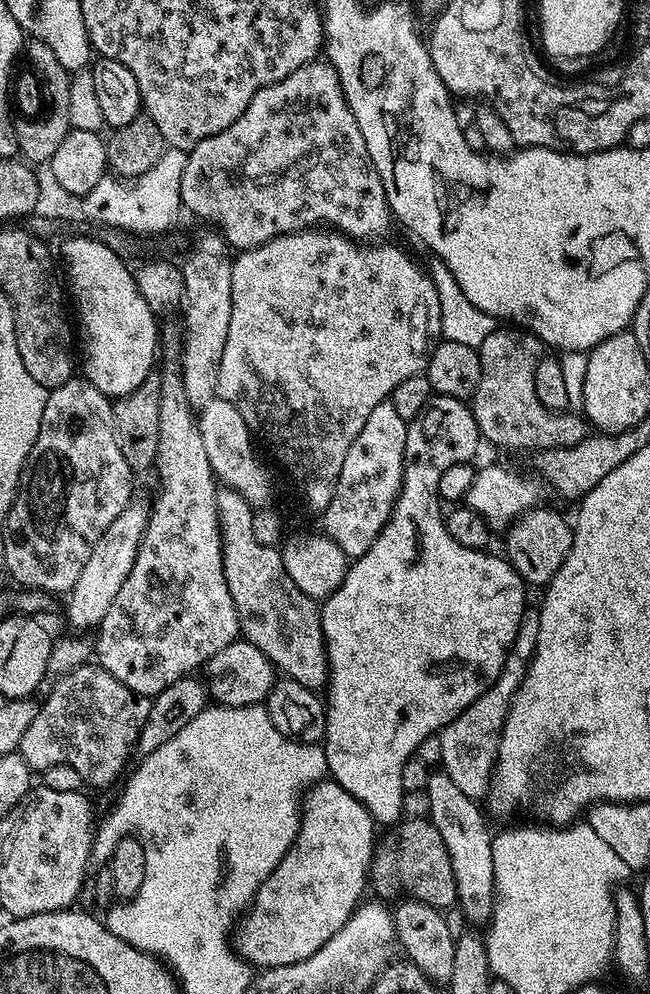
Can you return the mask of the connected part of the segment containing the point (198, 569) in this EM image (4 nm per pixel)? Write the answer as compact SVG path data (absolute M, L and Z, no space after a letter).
M179 323L159 329L158 348L162 360L168 363L161 363L158 368L158 450L154 472L160 475L160 493L156 501L151 501L138 558L134 558L134 566L126 582L122 582L122 590L118 590L114 602L110 602L110 610L106 610L106 618L102 618L95 633L97 636L94 636L94 656L100 667L118 678L122 686L149 698L182 677L193 675L197 671L195 668L203 669L218 650L230 646L240 636L238 610L234 598L230 598L226 570L222 566L224 543L218 526L218 479L206 456L205 443L197 428L197 415L186 398L182 366L177 362L184 353L184 334Z

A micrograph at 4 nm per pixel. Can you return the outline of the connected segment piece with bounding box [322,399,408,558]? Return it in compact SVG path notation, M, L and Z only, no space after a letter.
M391 399L383 400L366 418L366 426L354 438L346 462L342 462L342 474L338 474L338 486L330 506L322 513L324 535L332 539L348 558L366 554L386 526L396 495L400 493L404 477L404 455L408 421L394 411Z

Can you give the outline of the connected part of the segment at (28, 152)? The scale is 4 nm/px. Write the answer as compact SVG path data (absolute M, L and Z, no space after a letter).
M31 38L25 39L22 52L25 57L28 55L28 60L32 63L30 65L31 71L35 73L37 80L43 87L43 107L46 111L31 118L20 118L15 121L16 147L19 155L29 165L47 165L54 158L54 150L58 150L62 138L66 138L66 134L73 129L70 122L70 82L72 76L66 70L66 66L62 66L62 62L58 62L54 50L50 50L50 46L46 46L46 42Z

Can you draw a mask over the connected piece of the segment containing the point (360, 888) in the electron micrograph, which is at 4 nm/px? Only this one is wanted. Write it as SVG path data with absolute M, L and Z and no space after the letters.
M331 778L316 781L302 797L300 829L290 846L290 850L286 850L282 862L278 862L278 866L270 874L270 878L266 878L266 882L262 882L262 886L256 892L256 896L252 900L250 907L241 915L238 923L235 925L234 931L231 933L230 939L233 948L236 950L236 955L242 957L247 964L263 970L266 968L277 968L278 966L290 966L294 962L302 962L306 958L310 958L310 954L322 950L322 946L326 946L326 942L330 942L330 938L334 938L334 934L338 934L338 930L342 930L344 923L352 917L352 913L356 911L358 905L361 903L362 897L360 895L363 894L364 888L366 892L366 885L370 880L374 845L377 843L377 841L375 842L375 830L377 831L374 827L372 816L366 810L366 806L354 798L354 794L342 790L342 786Z

